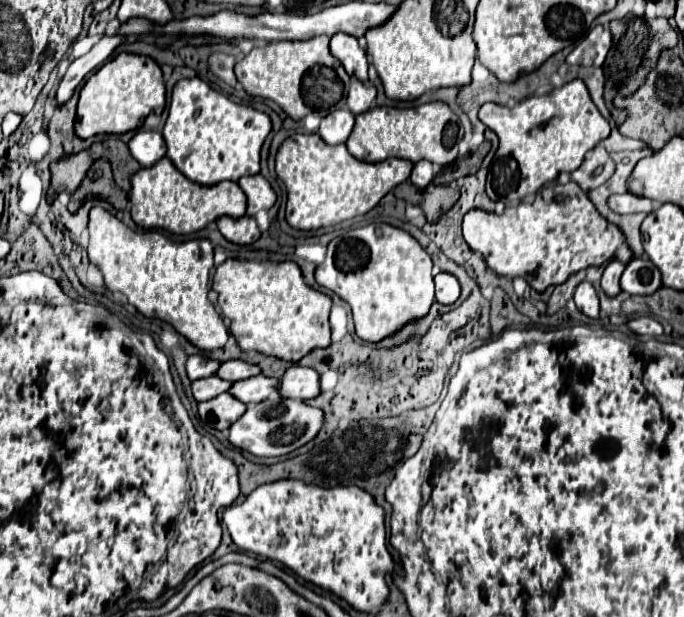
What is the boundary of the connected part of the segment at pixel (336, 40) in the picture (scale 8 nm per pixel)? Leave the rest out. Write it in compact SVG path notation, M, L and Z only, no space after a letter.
M336 33L330 41L332 55L344 65L348 75L356 75L360 81L368 81L368 57L352 35Z

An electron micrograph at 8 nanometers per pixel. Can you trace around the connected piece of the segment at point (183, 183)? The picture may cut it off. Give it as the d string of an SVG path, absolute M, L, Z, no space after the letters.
M162 157L152 167L144 167L132 177L130 189L132 219L144 229L164 229L176 235L186 235L204 229L210 221L228 215L242 217L246 213L246 195L234 181L222 181L214 187L192 183L184 177L168 157Z

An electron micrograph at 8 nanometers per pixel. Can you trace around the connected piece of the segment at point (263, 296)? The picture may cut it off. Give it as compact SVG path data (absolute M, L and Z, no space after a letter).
M226 259L222 265L216 267L212 289L218 293L218 305L224 313L224 317L230 319L230 331L236 337L242 351L256 349L264 355L272 355L272 357L278 357L284 361L298 363L312 349L330 345L328 315L332 309L332 299L320 291L310 289L302 279L300 267L292 261L258 263L258 261Z

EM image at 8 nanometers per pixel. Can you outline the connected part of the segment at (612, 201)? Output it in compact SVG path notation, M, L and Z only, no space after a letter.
M622 193L622 195L608 197L608 207L620 215L632 215L632 213L646 213L648 215L654 211L654 201L650 201L646 197L632 195L632 193Z

